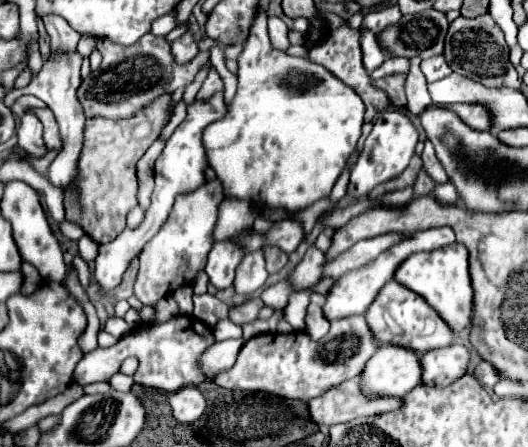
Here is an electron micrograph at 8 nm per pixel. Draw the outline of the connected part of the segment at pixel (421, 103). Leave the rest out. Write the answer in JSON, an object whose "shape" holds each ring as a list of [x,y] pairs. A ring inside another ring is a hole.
{"shape":[[[410,59],[410,61],[412,61],[412,69],[406,77],[406,97],[408,97],[406,107],[412,115],[418,115],[418,113],[422,113],[424,107],[428,107],[432,103],[432,99],[428,93],[428,81],[426,81],[424,73],[416,67],[414,59]]]}

